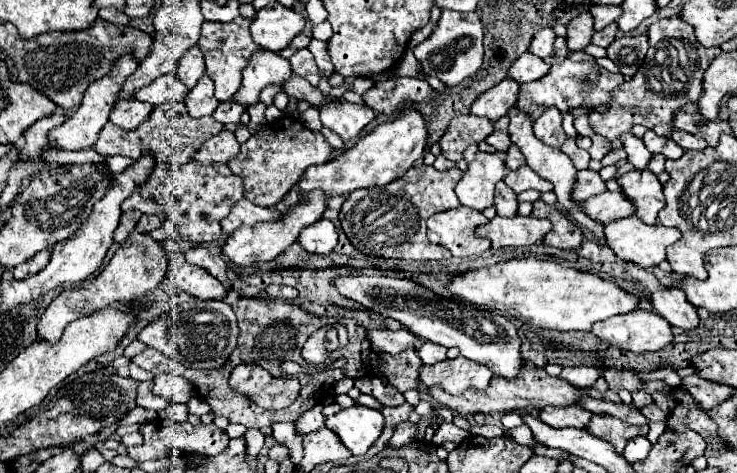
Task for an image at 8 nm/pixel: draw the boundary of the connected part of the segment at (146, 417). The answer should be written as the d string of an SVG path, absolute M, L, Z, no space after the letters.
M135 406L131 412L127 412L127 414L123 416L123 420L119 420L119 424L133 424L133 422L137 422L137 424L145 424L145 422L155 420L155 418L157 418L155 412L145 410L145 408L141 408L141 406Z

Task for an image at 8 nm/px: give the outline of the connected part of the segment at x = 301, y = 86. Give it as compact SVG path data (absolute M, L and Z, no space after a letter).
M293 74L289 80L285 80L283 92L285 92L287 96L295 96L295 98L299 98L299 100L305 100L305 102L309 102L309 104L313 104L313 106L323 106L323 104L327 104L327 96L325 96L323 92L319 92L319 88L311 86L305 78L301 78L301 76L297 76L297 74Z

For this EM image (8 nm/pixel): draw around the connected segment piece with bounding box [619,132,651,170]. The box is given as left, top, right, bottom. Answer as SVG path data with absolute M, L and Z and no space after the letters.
M633 132L621 134L619 140L621 140L621 144L623 144L625 152L627 152L627 160L629 160L635 168L643 170L643 168L649 164L649 158L651 158L651 152L645 148L643 140L637 138Z

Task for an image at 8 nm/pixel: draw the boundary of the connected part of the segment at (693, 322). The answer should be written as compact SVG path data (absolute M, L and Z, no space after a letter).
M625 264L625 270L627 270L629 278L643 282L647 286L655 312L659 316L663 316L671 326L677 326L683 330L697 328L697 324L699 324L697 310L685 300L685 294L681 290L661 286L659 280L651 272L647 272L635 264Z

